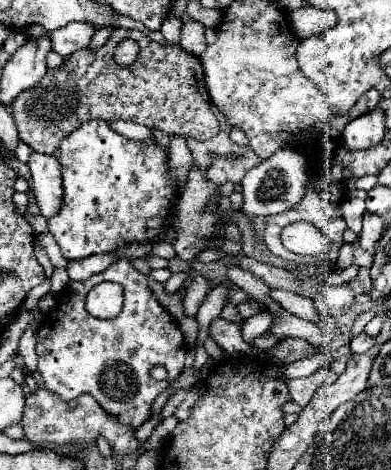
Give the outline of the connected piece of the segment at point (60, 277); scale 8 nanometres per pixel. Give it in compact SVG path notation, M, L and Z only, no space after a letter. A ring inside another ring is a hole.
M54 269L54 273L52 273L50 293L58 293L58 291L62 291L62 289L66 287L68 281L70 281L70 279L68 279L68 273L66 273L64 269Z

